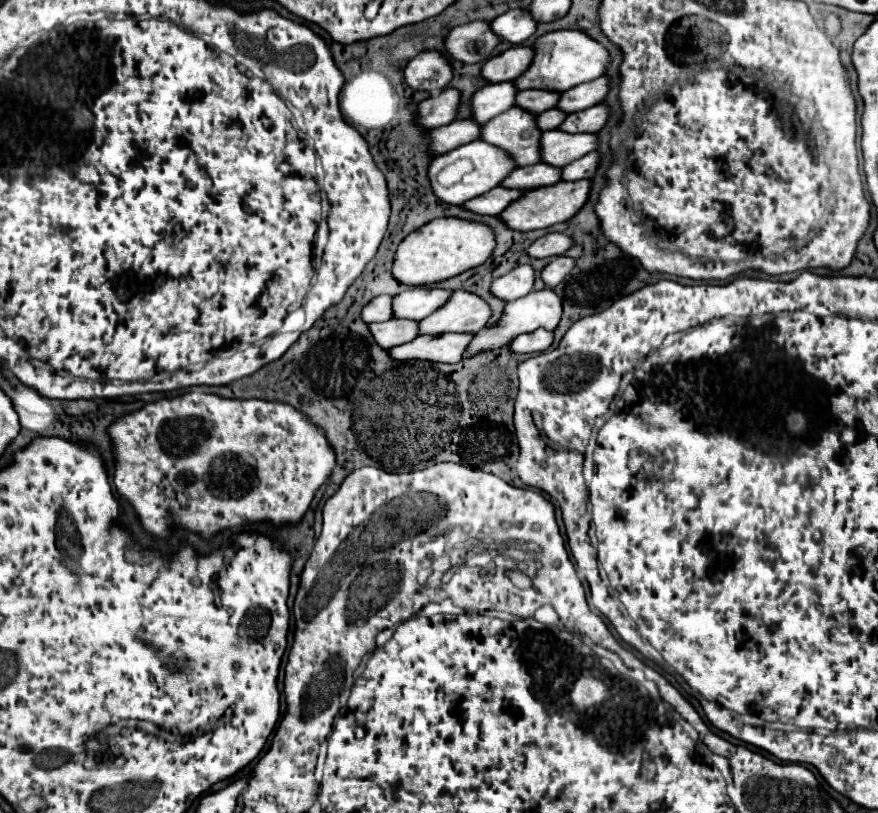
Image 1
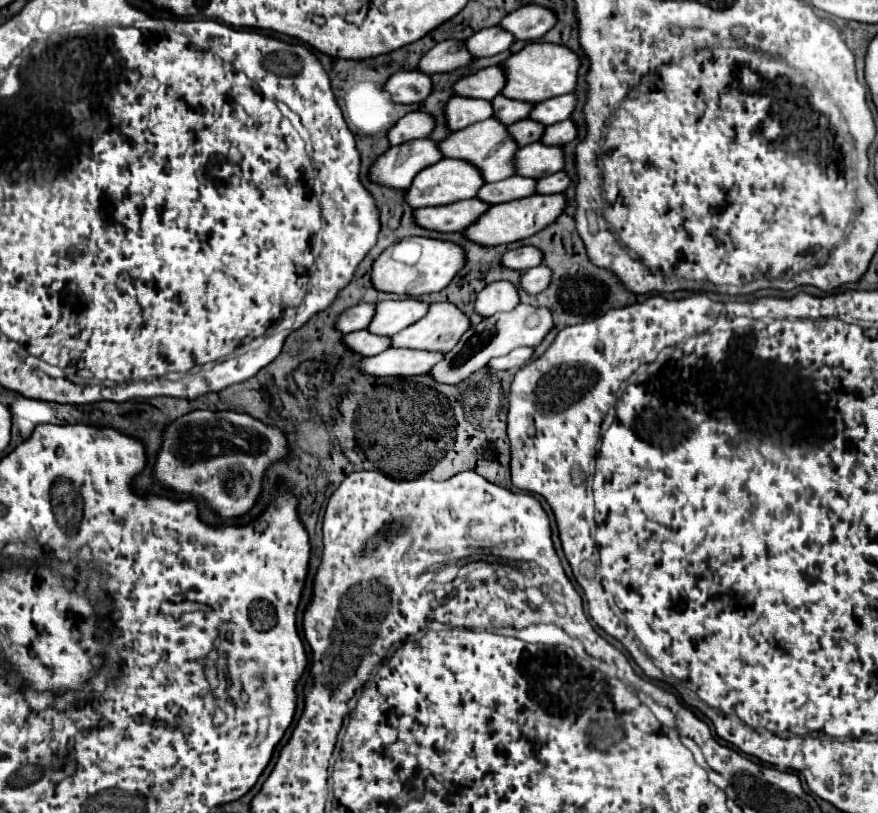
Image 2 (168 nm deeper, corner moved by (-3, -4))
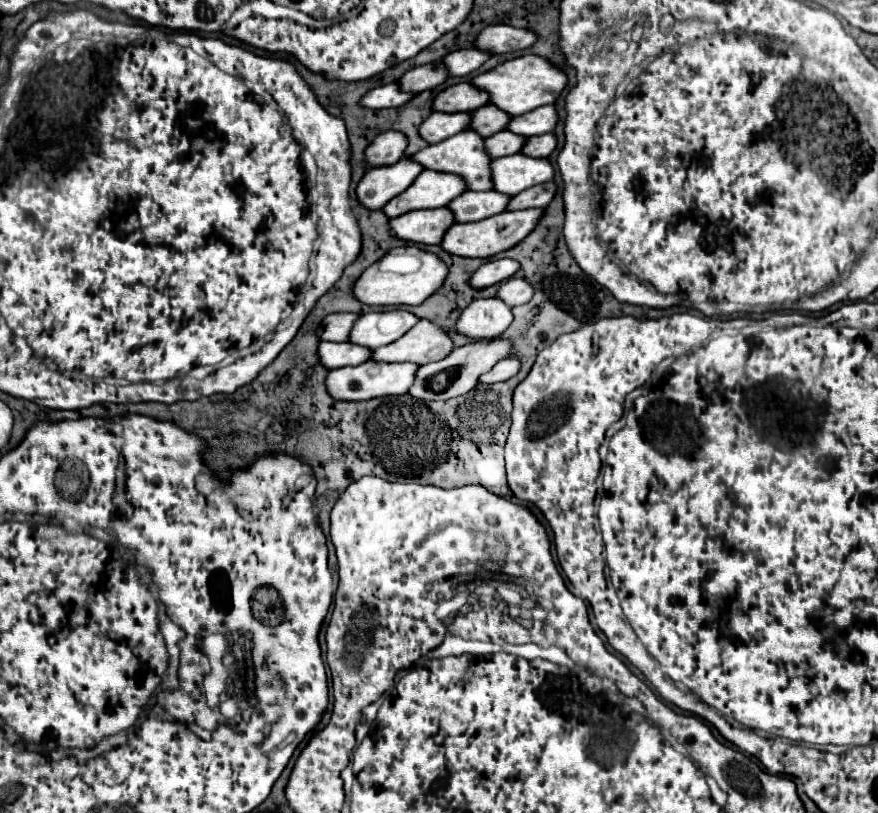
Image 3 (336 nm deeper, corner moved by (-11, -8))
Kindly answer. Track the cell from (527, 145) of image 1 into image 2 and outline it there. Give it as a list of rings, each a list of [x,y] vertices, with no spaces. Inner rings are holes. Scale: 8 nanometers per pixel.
[[[495,118],[457,130],[439,146],[445,158],[461,158],[475,164],[487,182],[499,182],[509,176],[515,176],[515,150],[519,150],[519,144],[515,144],[515,140],[507,136],[507,126]]]

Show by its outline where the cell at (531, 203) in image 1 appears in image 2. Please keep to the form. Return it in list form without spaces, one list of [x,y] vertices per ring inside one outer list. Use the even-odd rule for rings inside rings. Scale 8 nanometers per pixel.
[[[535,194],[529,198],[519,198],[519,200],[511,200],[505,204],[495,204],[495,208],[489,208],[475,224],[471,224],[465,230],[465,236],[475,240],[477,244],[483,246],[497,246],[497,244],[511,244],[523,238],[529,238],[537,232],[541,232],[543,228],[547,228],[547,224],[553,224],[567,208],[567,196],[565,194]]]

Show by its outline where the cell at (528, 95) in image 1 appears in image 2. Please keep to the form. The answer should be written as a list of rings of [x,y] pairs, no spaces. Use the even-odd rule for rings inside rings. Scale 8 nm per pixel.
[[[503,94],[493,98],[493,108],[495,108],[495,118],[499,118],[503,124],[513,124],[519,120],[527,118],[527,112],[535,108],[535,104],[527,104],[521,100],[507,100]]]

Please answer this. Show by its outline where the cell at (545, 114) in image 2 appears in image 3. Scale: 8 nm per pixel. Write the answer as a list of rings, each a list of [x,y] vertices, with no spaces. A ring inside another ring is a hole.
[[[541,106],[541,108],[535,108],[531,112],[527,112],[527,114],[511,118],[511,122],[507,122],[505,130],[529,138],[529,136],[539,136],[539,134],[553,132],[555,124],[557,124],[555,108],[553,106]]]

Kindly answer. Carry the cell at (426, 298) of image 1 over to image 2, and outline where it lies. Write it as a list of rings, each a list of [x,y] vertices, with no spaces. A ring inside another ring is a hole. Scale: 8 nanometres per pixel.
[[[417,298],[379,302],[377,314],[367,330],[373,334],[381,334],[381,336],[395,336],[403,328],[421,320],[427,314],[427,308],[429,304]]]

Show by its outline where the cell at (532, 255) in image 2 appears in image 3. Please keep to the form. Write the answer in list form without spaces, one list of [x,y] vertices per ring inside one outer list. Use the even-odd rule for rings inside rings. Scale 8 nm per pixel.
[[[491,260],[479,266],[475,274],[471,274],[471,286],[473,288],[487,288],[493,284],[499,284],[507,278],[511,278],[519,270],[519,264],[515,260]]]

